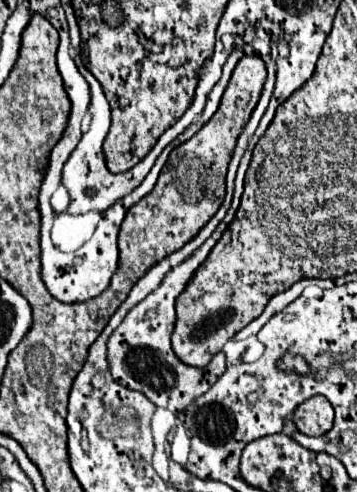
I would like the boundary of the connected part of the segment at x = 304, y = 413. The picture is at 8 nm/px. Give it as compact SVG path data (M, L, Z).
M313 396L295 408L295 426L307 436L323 436L333 426L333 406L325 396Z

